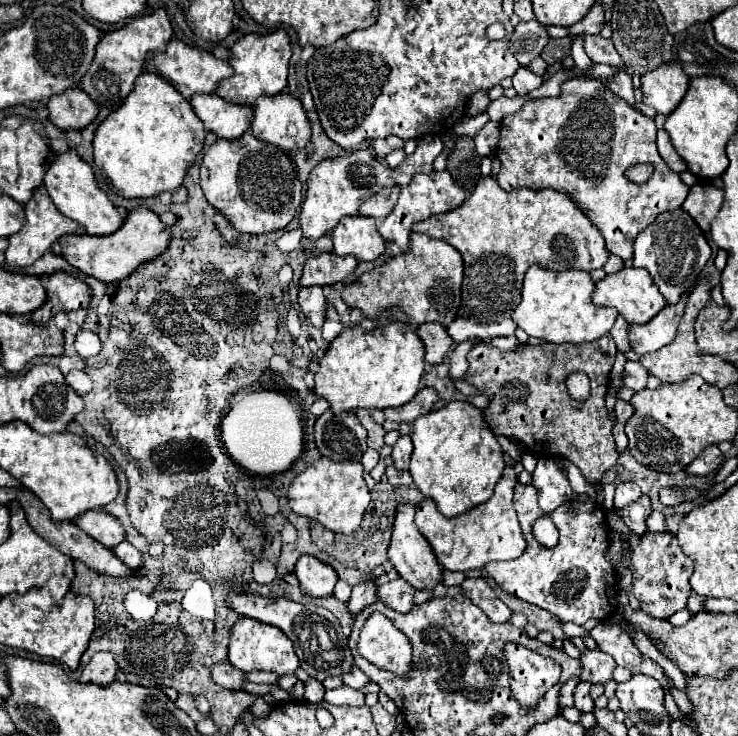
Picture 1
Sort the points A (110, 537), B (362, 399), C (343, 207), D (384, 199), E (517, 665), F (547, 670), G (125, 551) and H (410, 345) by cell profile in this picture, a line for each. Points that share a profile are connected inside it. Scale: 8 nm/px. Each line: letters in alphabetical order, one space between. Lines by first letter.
A
B H
C
D
E F
G

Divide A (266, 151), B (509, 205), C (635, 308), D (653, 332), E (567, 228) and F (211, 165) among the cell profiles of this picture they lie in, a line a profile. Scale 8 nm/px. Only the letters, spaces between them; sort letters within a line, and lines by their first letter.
A F
B E
C
D

